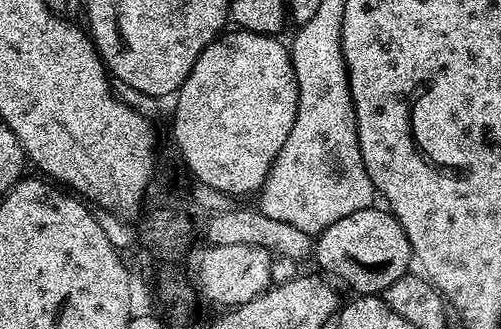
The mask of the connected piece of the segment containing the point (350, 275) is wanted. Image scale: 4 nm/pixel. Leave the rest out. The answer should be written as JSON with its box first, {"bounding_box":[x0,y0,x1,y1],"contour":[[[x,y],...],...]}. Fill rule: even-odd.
{"bounding_box":[312,209,412,296],"contour":[[[378,209],[361,210],[336,220],[336,224],[317,235],[312,251],[313,261],[318,261],[323,275],[339,283],[347,282],[358,296],[381,295],[412,266],[410,241],[404,228],[393,214]]]}

